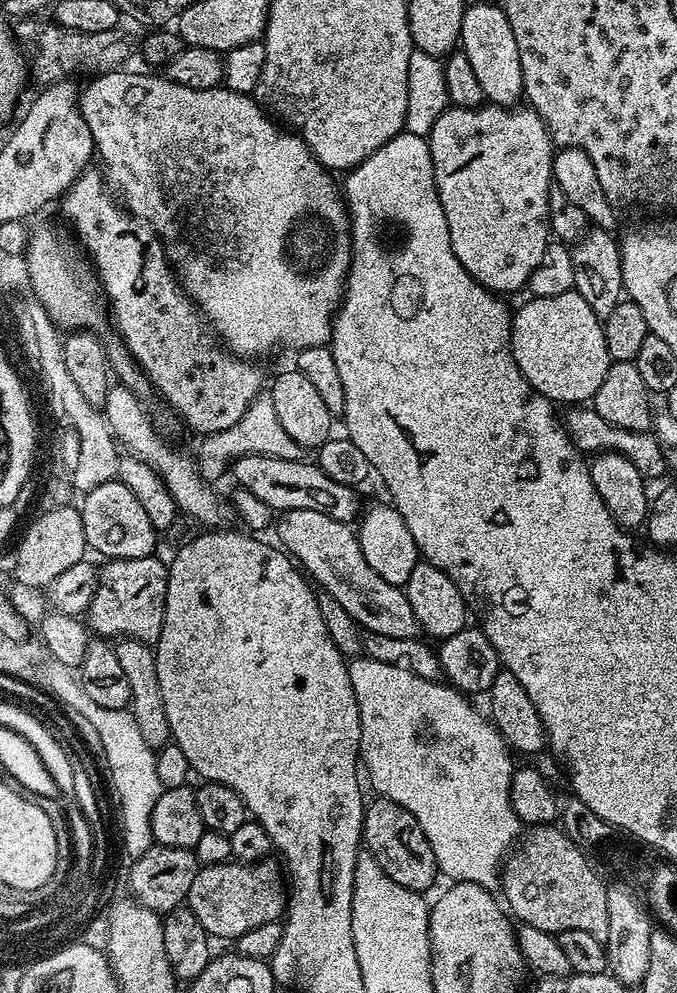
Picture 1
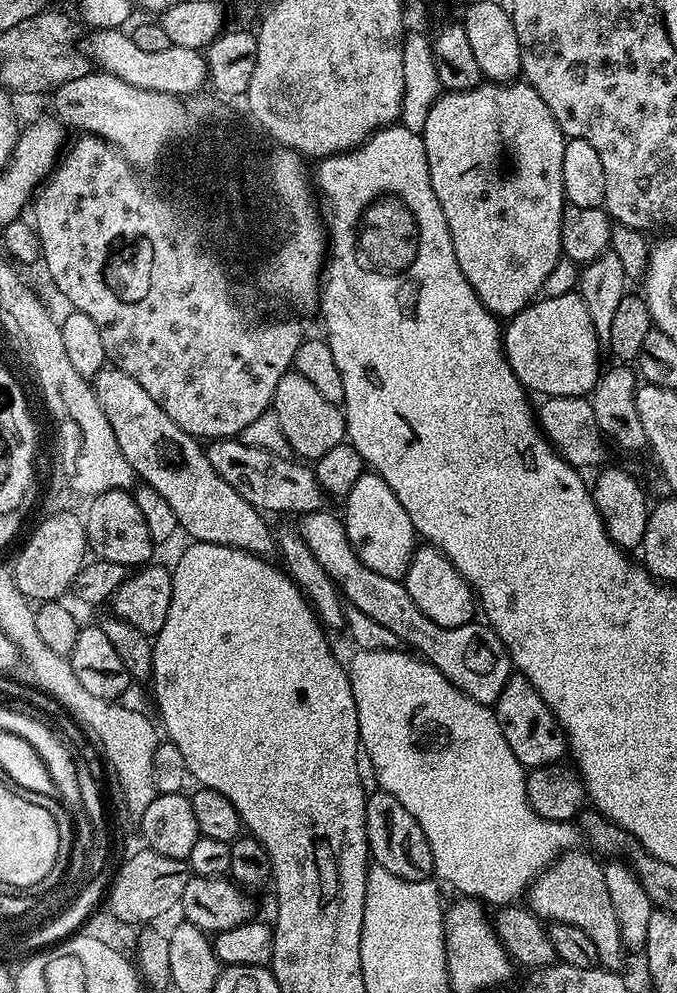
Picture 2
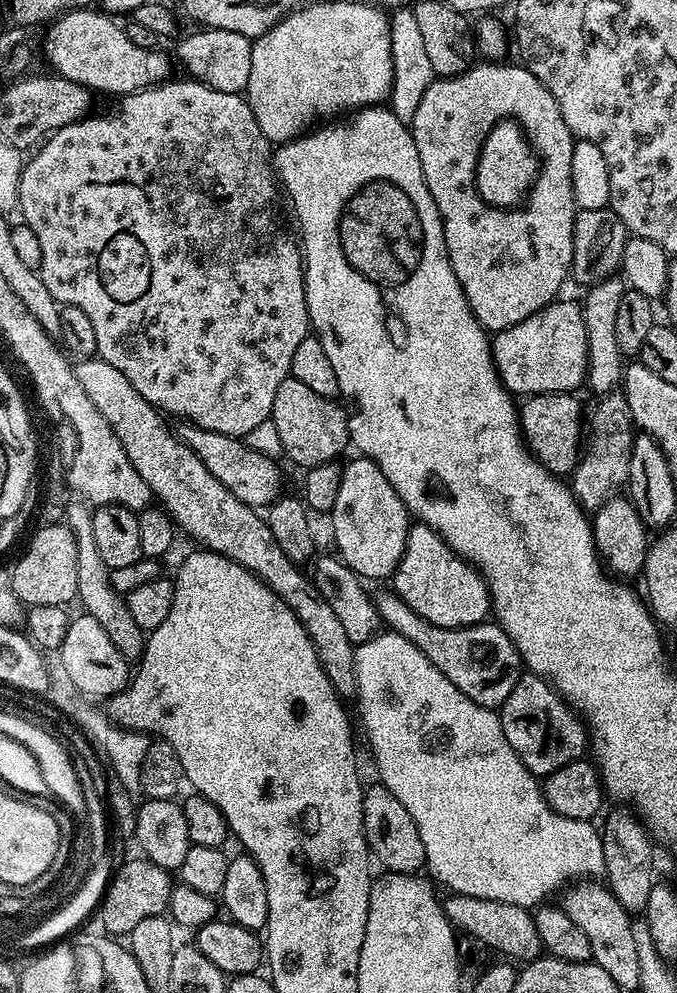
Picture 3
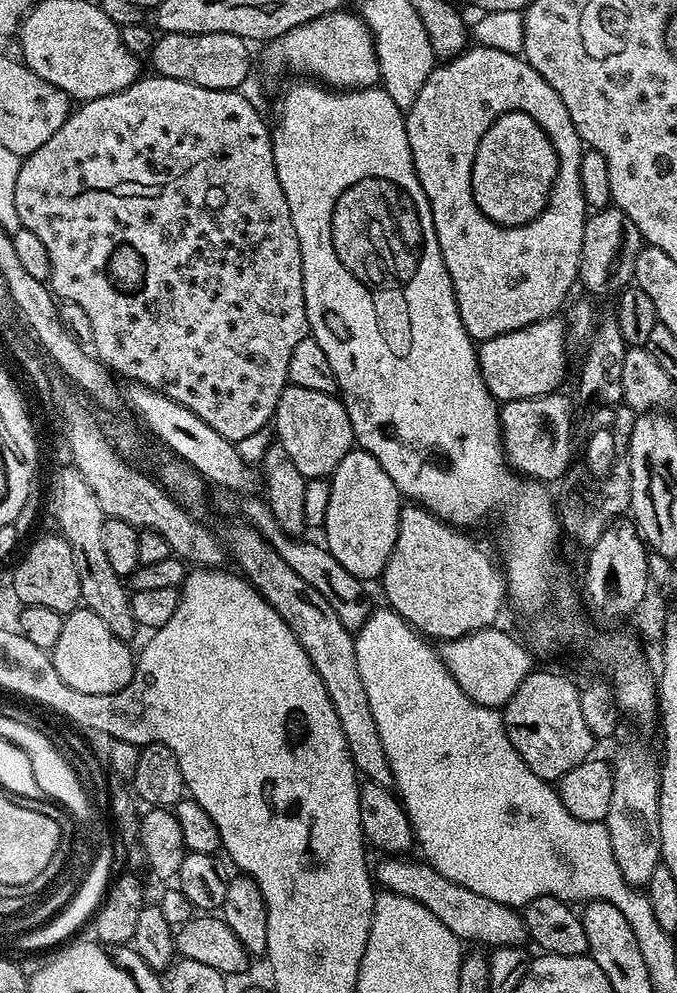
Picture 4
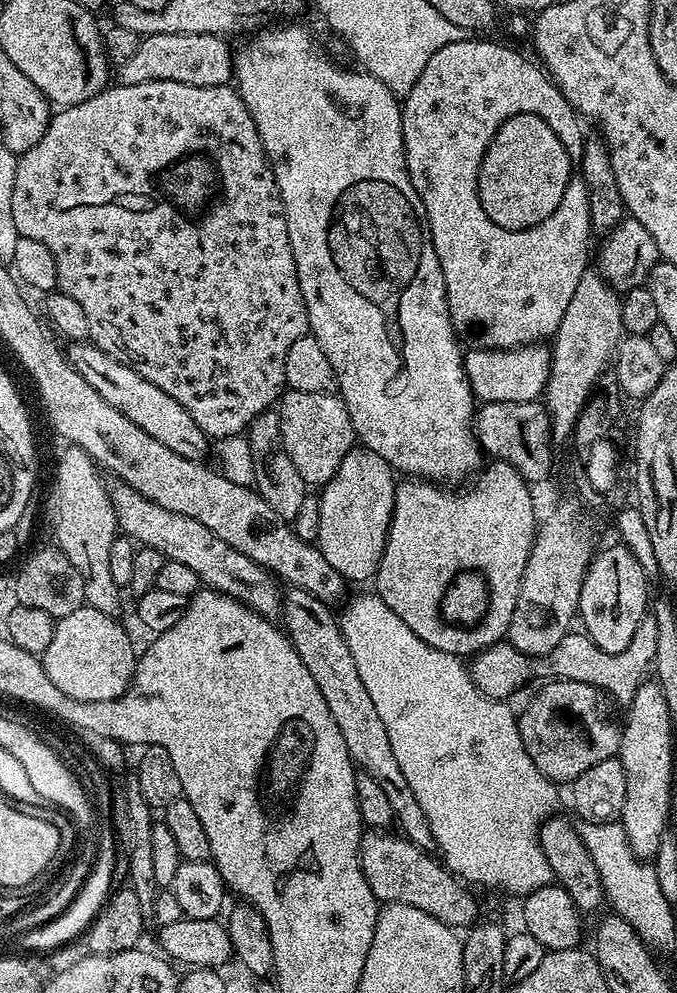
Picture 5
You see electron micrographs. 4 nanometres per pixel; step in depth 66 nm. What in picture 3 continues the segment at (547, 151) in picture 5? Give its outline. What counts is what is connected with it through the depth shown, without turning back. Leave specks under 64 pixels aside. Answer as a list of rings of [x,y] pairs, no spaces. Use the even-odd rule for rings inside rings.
[[[500,120],[491,128],[479,152],[476,167],[476,189],[492,207],[517,207],[532,187],[537,176],[537,163],[524,129],[514,120]]]

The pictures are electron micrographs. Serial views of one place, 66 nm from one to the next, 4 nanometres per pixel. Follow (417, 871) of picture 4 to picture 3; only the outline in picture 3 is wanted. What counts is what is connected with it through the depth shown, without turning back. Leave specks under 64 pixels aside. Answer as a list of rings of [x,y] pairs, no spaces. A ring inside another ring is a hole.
[[[449,895],[443,901],[444,913],[457,930],[469,932],[480,944],[501,952],[501,957],[512,962],[531,962],[540,959],[544,952],[542,938],[538,938],[538,926],[534,926],[534,915],[529,909],[514,906],[510,902],[490,902],[490,898],[470,898]]]

